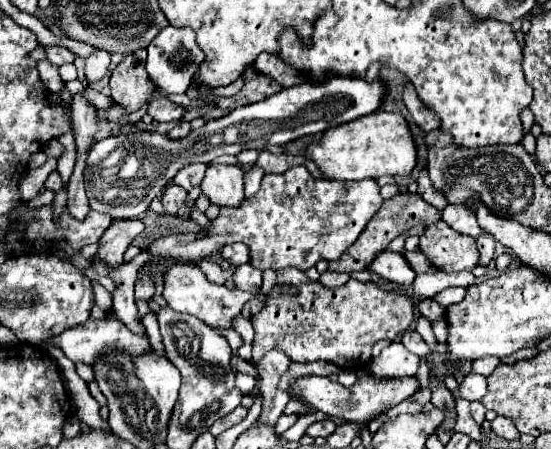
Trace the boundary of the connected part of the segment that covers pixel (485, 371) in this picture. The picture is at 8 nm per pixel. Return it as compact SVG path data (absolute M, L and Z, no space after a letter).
M485 356L472 363L472 371L488 377L500 364L500 359L495 356Z

